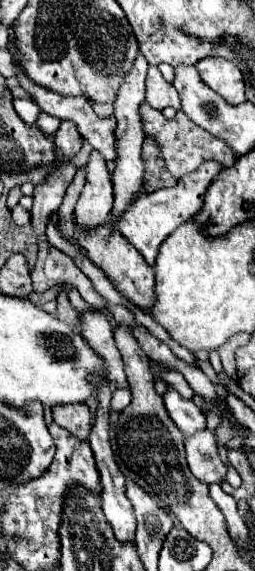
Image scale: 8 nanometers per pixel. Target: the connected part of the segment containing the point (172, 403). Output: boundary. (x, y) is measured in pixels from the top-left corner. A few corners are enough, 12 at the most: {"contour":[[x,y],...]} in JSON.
{"contour":[[172,385],[162,399],[170,419],[184,435],[206,427],[192,401]]}

